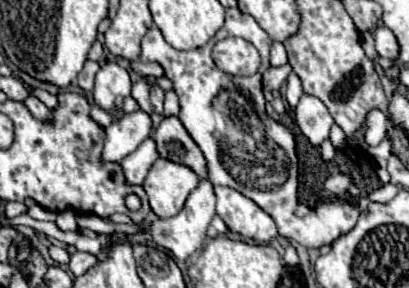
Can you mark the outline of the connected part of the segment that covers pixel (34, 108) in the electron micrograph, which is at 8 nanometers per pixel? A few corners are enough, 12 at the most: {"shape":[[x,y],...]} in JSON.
{"shape":[[29,95],[25,107],[29,113],[51,123],[51,111],[35,97]]}

